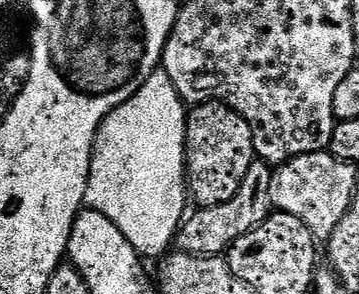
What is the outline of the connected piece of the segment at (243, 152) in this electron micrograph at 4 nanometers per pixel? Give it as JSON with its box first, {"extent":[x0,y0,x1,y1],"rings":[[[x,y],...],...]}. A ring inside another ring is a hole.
{"extent":[186,101,256,208],"rings":[[[206,101],[187,114],[186,181],[189,194],[199,208],[219,207],[221,203],[232,201],[251,174],[253,163],[256,156],[252,129],[225,103]]]}

